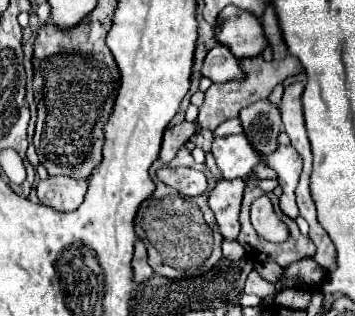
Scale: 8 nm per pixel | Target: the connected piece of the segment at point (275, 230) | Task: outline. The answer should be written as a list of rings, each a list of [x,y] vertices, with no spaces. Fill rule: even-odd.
[[[267,196],[257,198],[251,204],[251,224],[263,236],[265,240],[287,240],[289,238],[289,228],[281,218],[275,214],[273,204]]]

